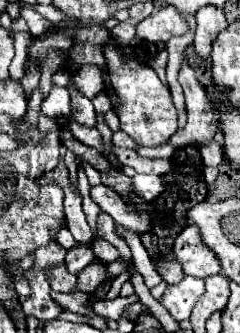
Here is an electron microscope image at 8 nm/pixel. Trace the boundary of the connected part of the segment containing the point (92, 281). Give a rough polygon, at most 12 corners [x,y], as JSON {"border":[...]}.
{"border":[[92,261],[78,275],[76,291],[94,293],[106,279],[106,265]]}

